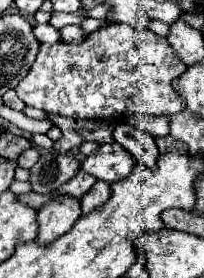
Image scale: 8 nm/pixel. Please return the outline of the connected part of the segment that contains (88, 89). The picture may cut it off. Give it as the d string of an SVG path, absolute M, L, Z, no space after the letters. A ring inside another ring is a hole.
M152 21L148 29L150 31L138 31L126 23L108 23L102 29L88 33L82 43L64 43L64 41L58 41L52 45L42 43L42 49L34 65L30 67L28 75L18 83L16 93L30 107L36 107L48 113L78 117L78 119L126 121L128 117L136 113L176 115L184 111L184 101L174 91L172 81L186 71L186 65L174 55L172 47L164 39L170 33L166 23Z

